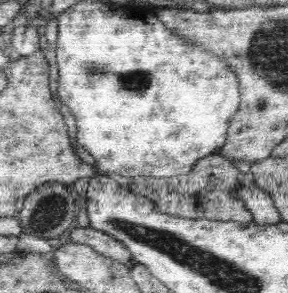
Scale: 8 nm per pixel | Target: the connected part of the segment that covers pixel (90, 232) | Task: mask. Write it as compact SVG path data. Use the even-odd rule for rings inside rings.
M90 225L87 227L78 226L70 230L69 235L70 242L87 244L96 250L96 252L113 258L130 269L139 263L120 241L108 235L108 233L93 229Z

